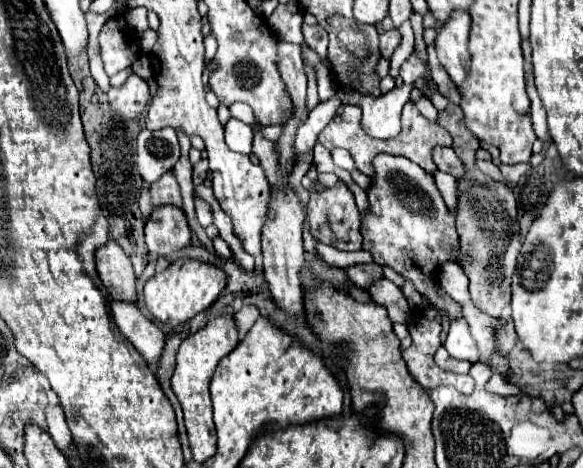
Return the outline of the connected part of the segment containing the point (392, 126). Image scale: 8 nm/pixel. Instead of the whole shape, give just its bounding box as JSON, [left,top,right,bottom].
[337,85,413,139]

